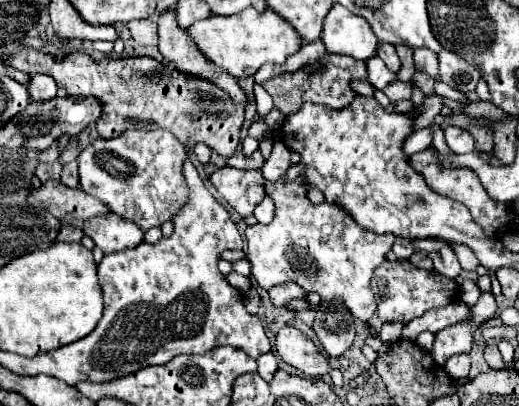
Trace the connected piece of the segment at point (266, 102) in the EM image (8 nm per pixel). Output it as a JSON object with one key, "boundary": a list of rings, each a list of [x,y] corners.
{"boundary":[[[254,83],[254,97],[256,97],[256,111],[258,117],[264,117],[272,109],[272,97],[264,89],[262,83]]]}

